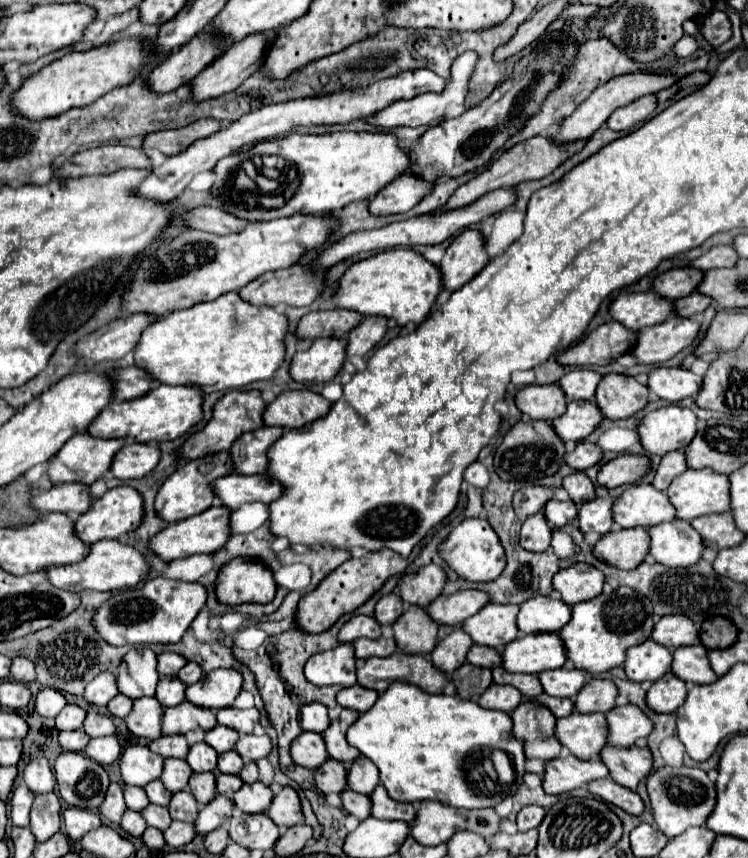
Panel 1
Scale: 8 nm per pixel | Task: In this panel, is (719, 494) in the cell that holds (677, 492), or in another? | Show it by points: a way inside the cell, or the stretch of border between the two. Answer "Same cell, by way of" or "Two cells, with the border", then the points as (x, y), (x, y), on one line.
Same cell, by way of (699, 496)

